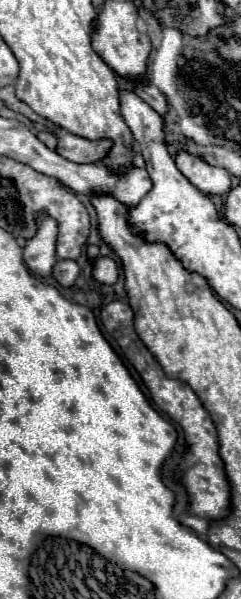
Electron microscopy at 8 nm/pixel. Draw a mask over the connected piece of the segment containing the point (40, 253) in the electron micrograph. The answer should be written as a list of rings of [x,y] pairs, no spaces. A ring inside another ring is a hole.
[[[42,216],[38,220],[38,234],[26,242],[24,262],[38,276],[50,276],[56,264],[56,234],[58,226],[52,218]]]

